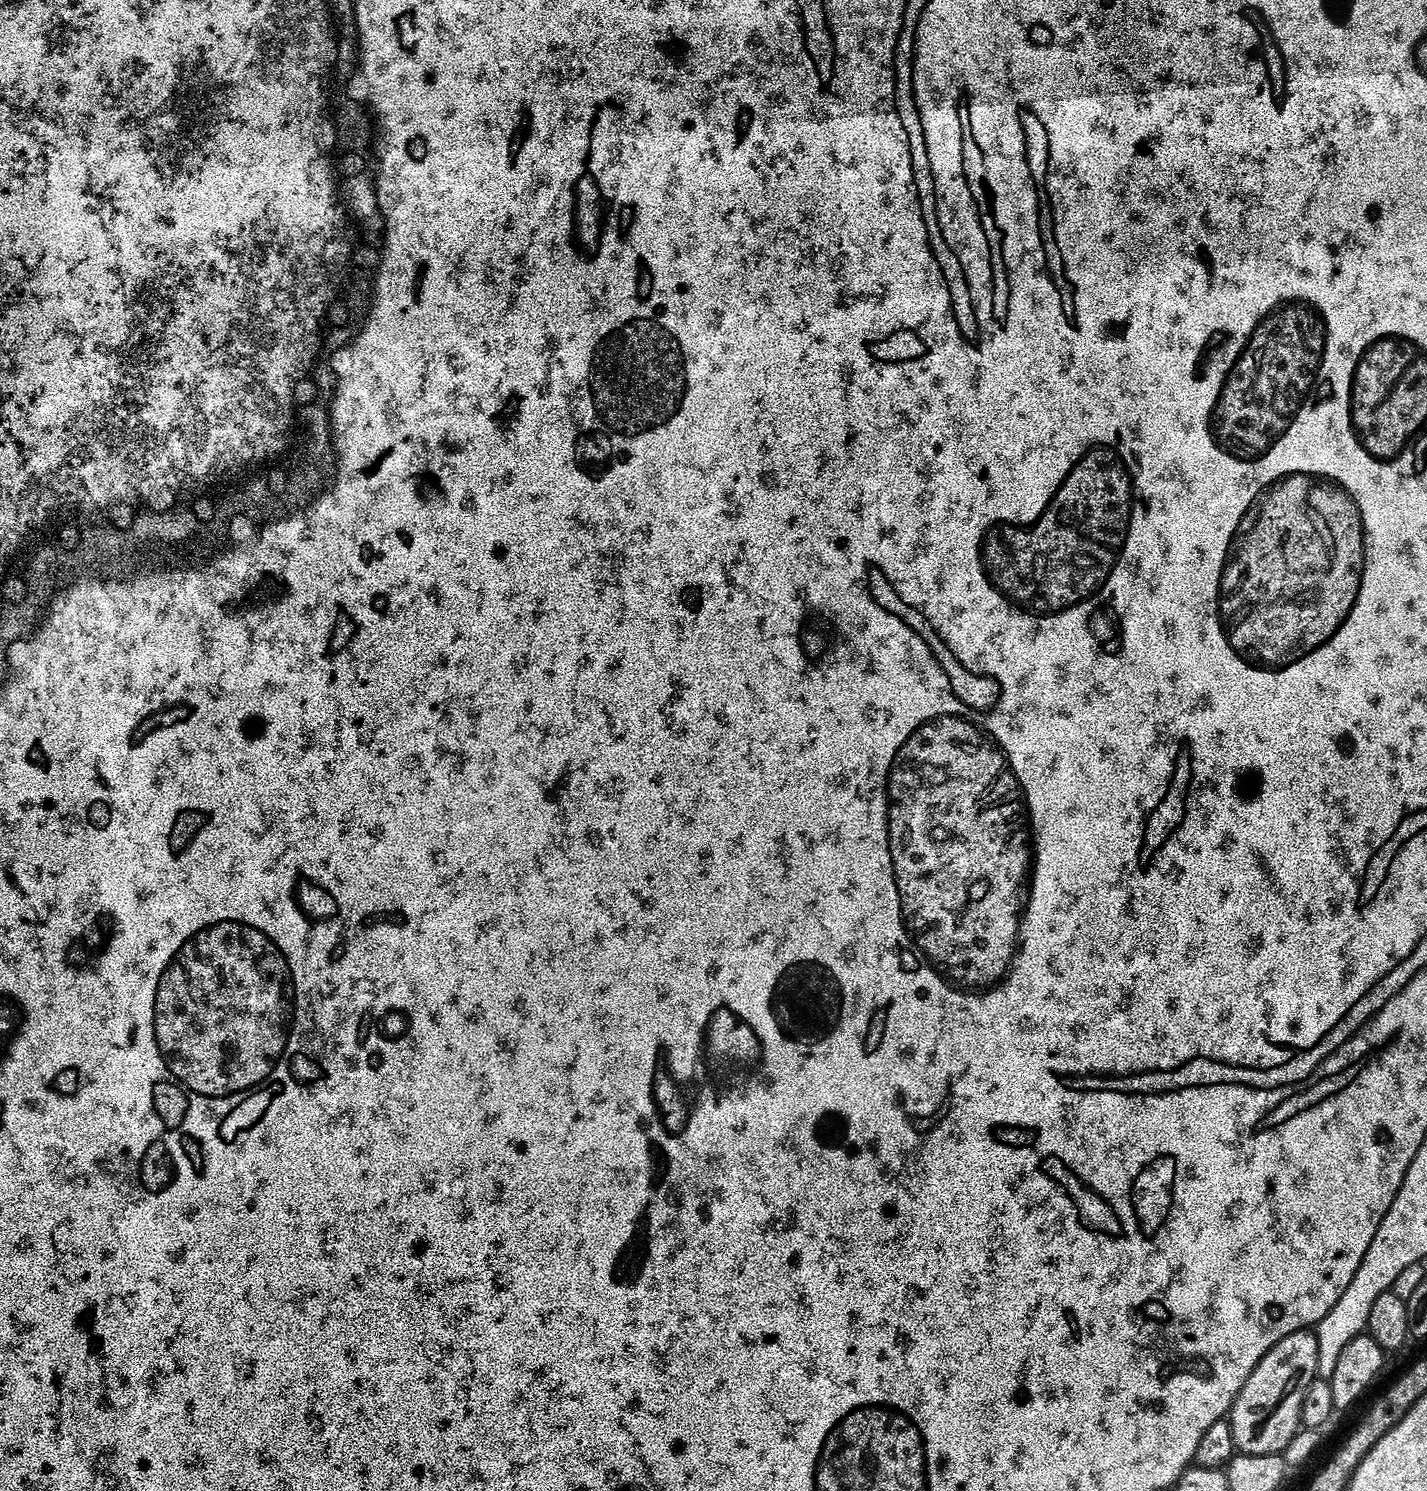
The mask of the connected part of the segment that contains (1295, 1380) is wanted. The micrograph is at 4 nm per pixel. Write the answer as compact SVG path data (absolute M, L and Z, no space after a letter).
M1315 1331L1295 1332L1282 1338L1282 1342L1275 1344L1266 1354L1266 1358L1262 1358L1262 1362L1256 1367L1254 1374L1250 1374L1246 1386L1238 1394L1236 1403L1232 1406L1230 1419L1237 1453L1245 1456L1279 1456L1284 1454L1292 1439L1301 1431L1302 1402L1306 1398L1306 1390L1310 1390L1310 1386L1317 1378L1318 1338Z

